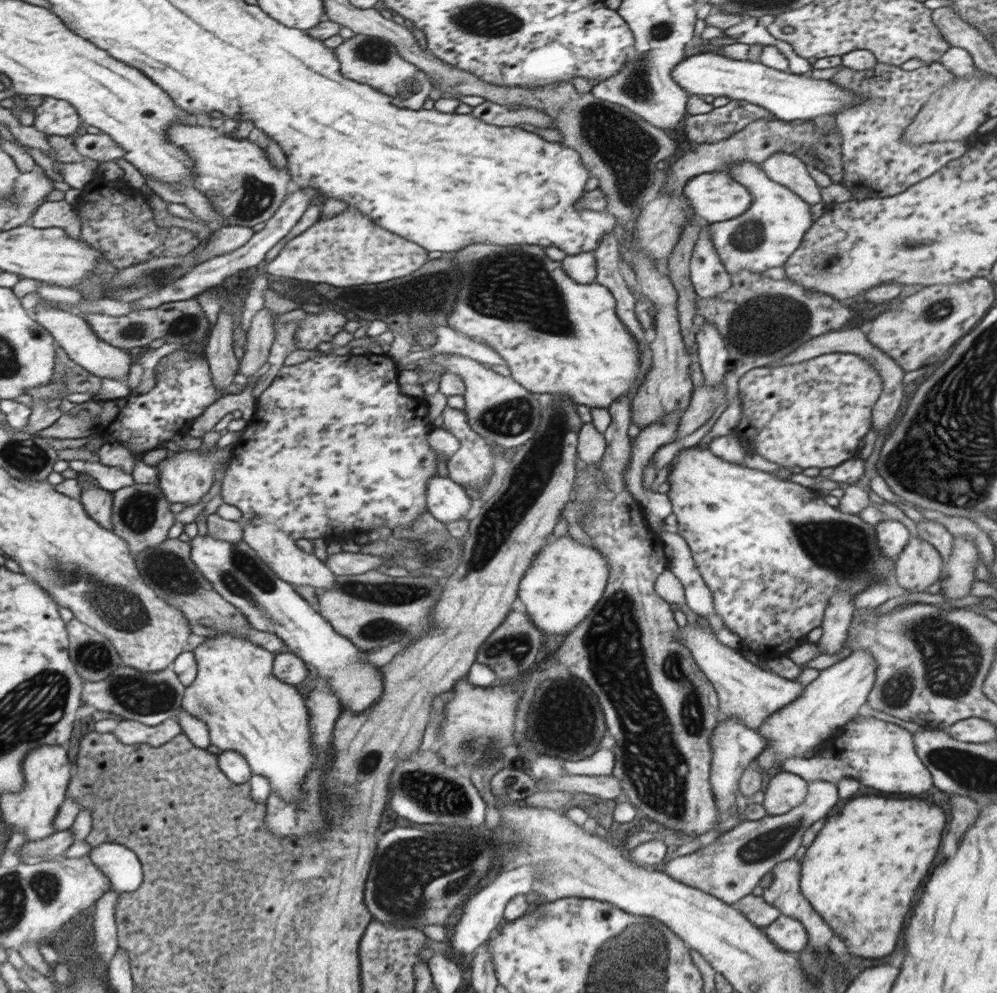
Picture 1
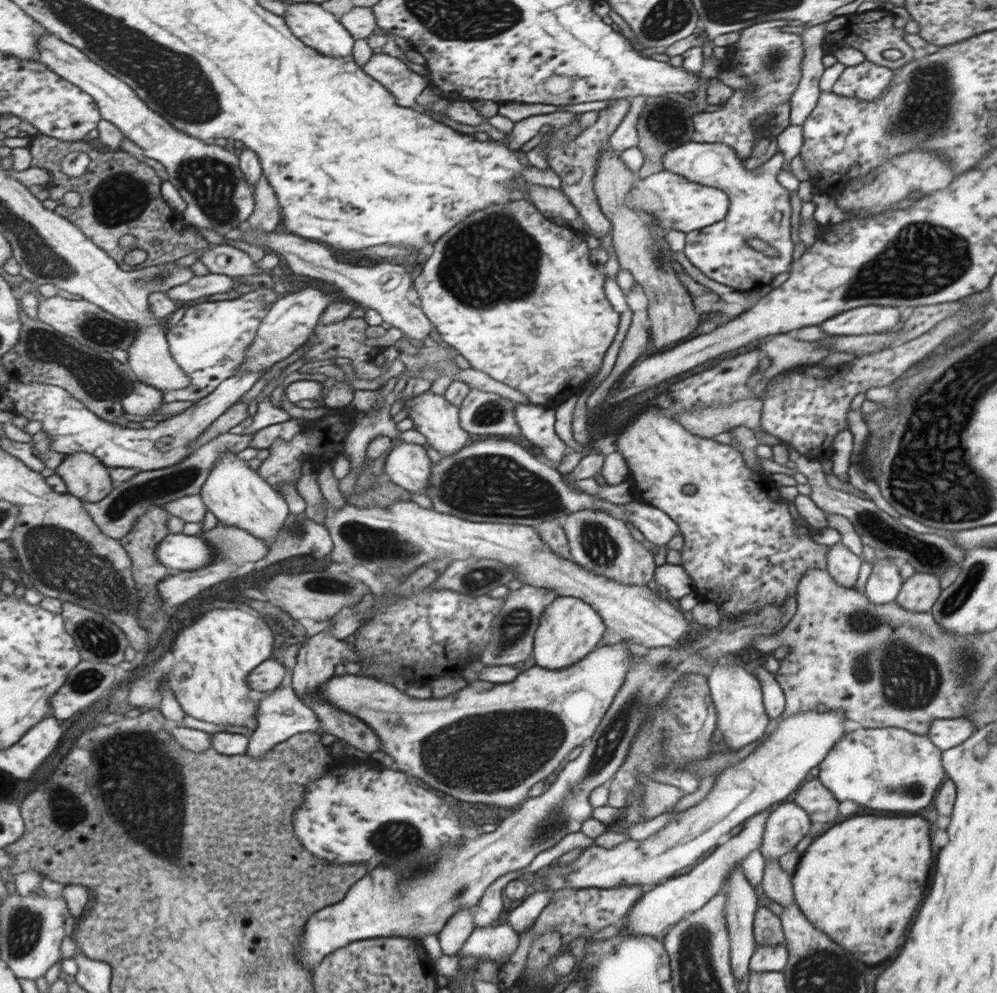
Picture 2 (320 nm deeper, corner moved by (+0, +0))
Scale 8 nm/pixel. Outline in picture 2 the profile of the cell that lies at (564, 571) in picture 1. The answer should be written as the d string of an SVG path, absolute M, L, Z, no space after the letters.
M556 596L540 617L535 632L533 654L536 665L552 670L568 668L596 650L600 646L598 642L607 636L608 630L592 606L580 598Z

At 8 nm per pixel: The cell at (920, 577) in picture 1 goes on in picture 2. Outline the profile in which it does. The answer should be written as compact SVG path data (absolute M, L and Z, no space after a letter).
M916 572L903 581L894 601L910 612L929 612L940 593L938 576L927 572Z

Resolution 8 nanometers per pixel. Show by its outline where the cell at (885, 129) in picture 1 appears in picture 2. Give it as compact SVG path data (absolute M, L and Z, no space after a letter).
M864 61L856 66L847 66L830 91L841 97L871 101L883 95L884 89L891 83L892 77L893 69Z

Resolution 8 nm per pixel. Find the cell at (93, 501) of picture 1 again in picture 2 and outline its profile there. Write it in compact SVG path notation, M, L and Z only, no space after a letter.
M88 453L66 455L55 470L55 474L65 480L67 492L86 502L106 498L116 485L109 476L110 468Z

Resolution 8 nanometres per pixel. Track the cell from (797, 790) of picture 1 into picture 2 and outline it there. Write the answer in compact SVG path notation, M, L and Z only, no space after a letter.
M809 777L802 783L793 802L809 814L813 823L818 820L834 822L838 816L839 801L818 778Z

